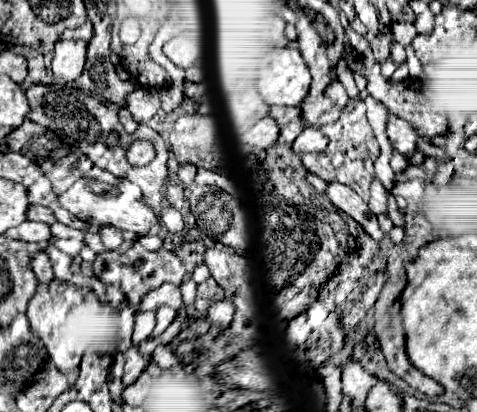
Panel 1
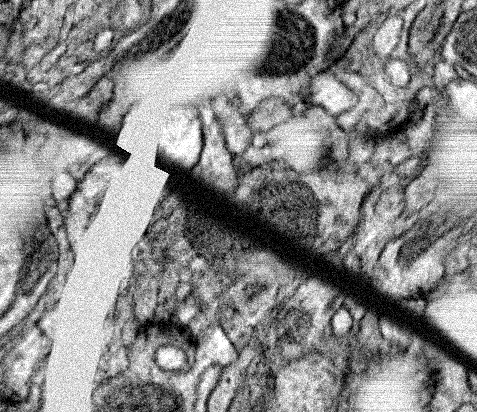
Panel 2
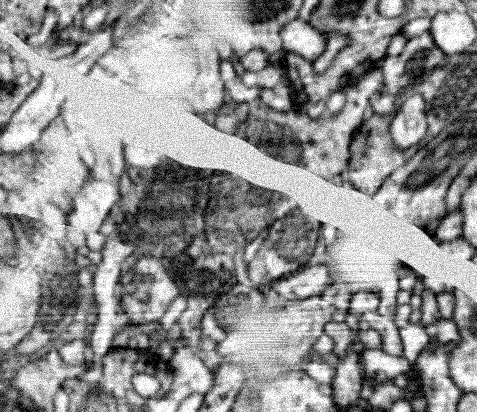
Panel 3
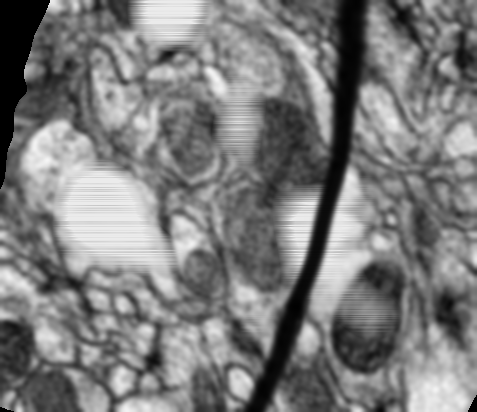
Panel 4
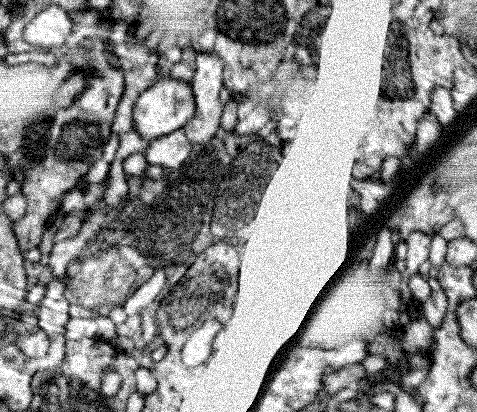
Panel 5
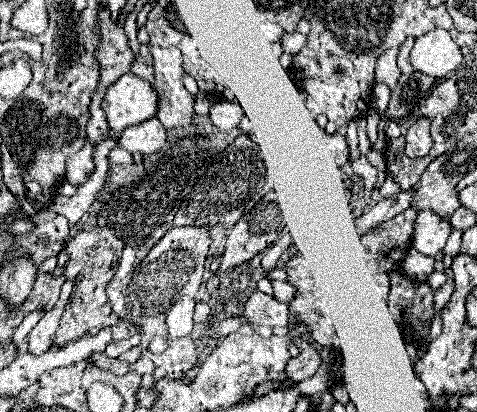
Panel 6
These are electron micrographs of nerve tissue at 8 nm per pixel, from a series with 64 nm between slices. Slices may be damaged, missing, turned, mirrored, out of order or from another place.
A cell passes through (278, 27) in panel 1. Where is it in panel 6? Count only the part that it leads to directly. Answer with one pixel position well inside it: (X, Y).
(145, 64)

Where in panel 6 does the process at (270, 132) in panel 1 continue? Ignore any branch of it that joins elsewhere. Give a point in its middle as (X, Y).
(149, 138)

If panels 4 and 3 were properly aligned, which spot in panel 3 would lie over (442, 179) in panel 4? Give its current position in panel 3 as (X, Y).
(81, 23)

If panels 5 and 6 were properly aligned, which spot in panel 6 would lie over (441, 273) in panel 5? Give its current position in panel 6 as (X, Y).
(457, 261)

